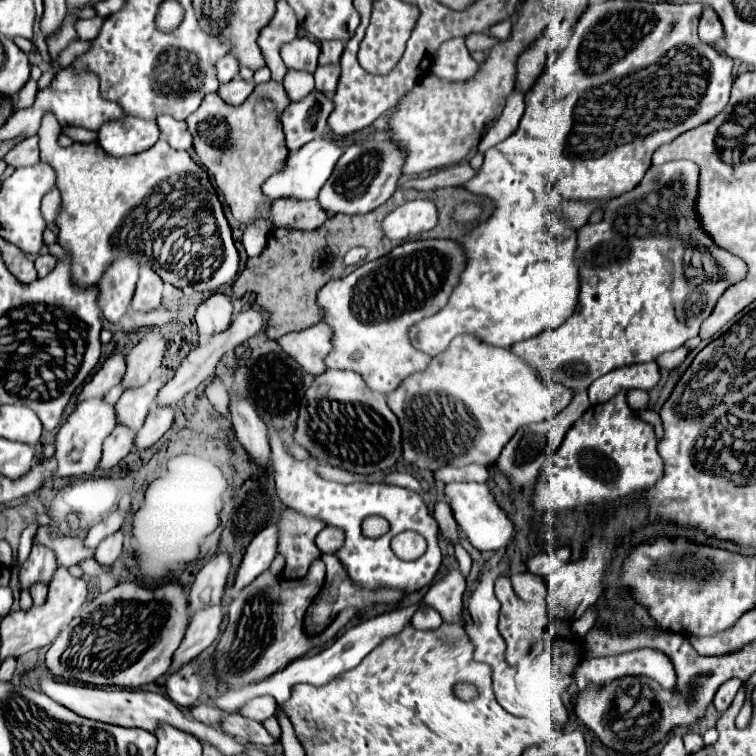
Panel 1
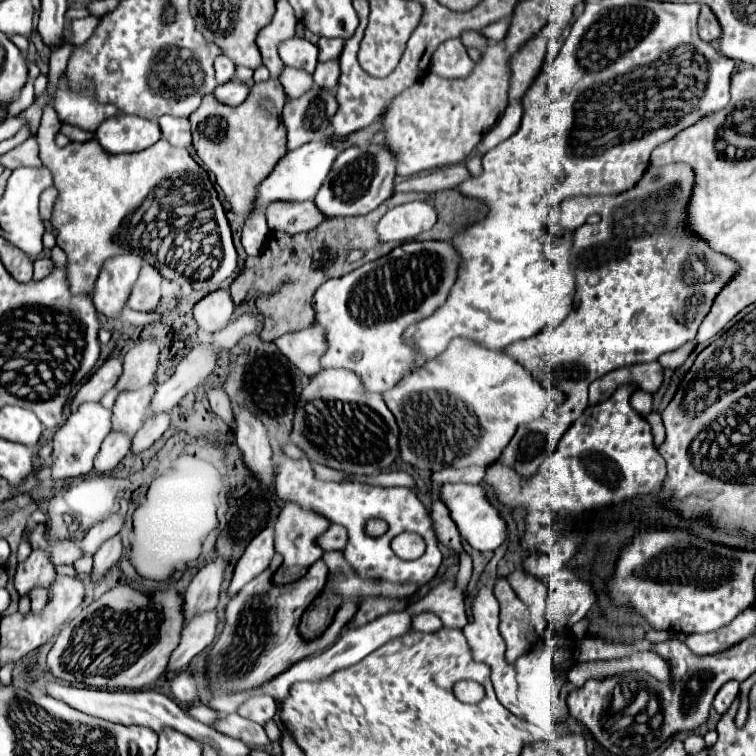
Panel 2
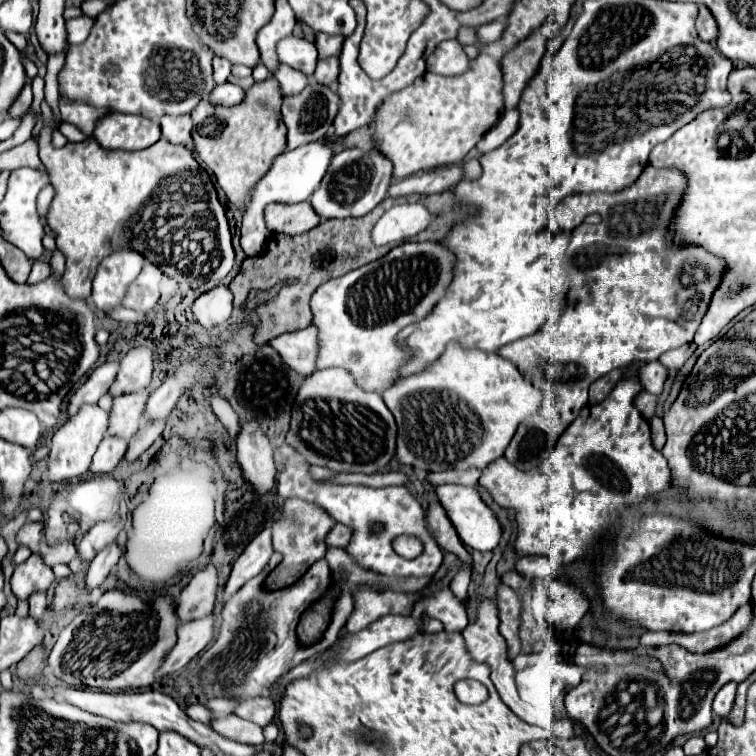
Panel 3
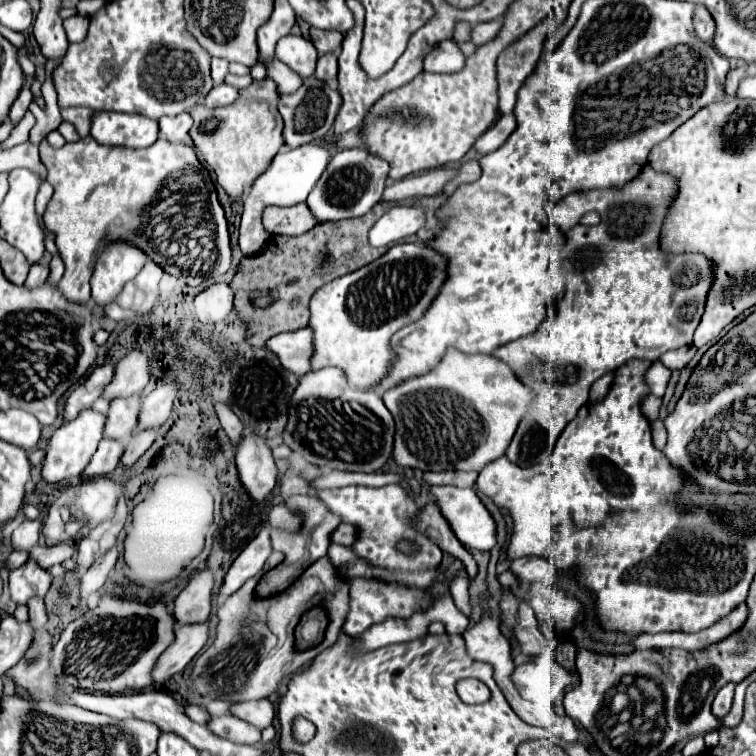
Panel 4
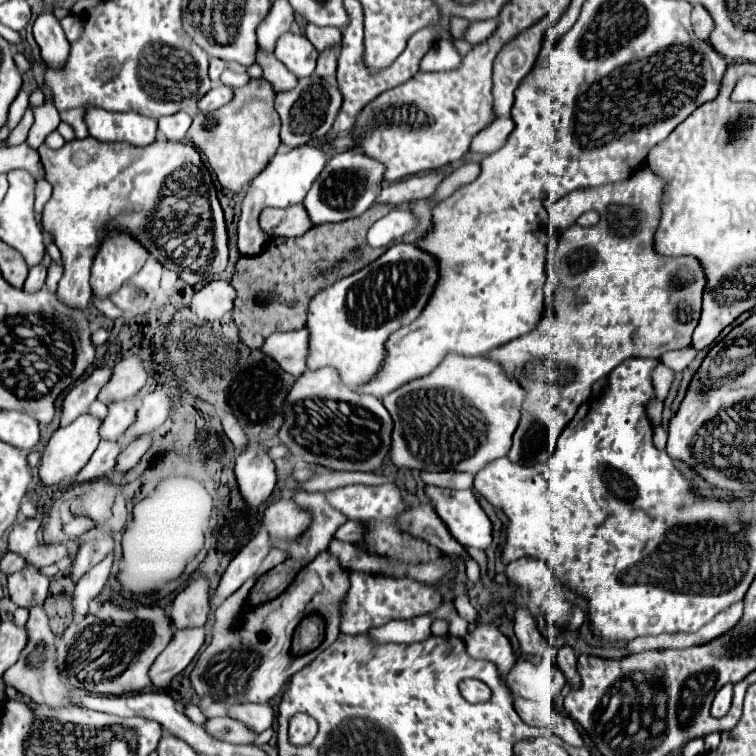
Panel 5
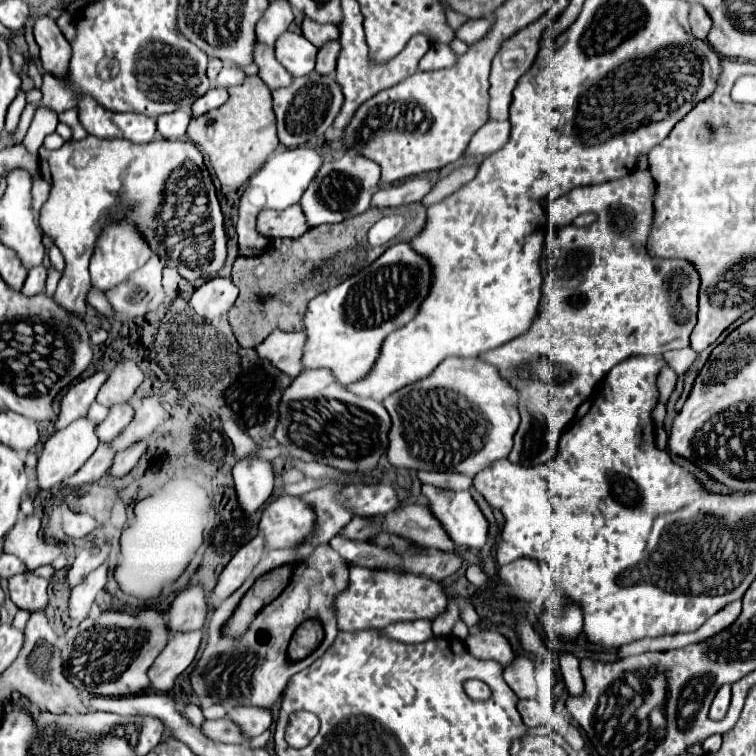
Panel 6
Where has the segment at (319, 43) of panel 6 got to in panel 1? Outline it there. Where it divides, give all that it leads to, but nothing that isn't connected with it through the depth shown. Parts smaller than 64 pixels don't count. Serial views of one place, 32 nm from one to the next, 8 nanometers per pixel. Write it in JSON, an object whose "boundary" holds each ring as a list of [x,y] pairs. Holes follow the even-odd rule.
{"boundary":[[[330,40],[330,42],[322,42],[322,54],[318,64],[320,66],[328,66],[328,64],[338,64],[340,56],[342,56],[344,44],[340,40]]]}

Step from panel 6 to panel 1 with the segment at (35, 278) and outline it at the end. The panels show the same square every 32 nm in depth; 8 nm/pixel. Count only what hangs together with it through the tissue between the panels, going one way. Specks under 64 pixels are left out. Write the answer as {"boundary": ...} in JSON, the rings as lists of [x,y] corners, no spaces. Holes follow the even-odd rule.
{"boundary":[[[40,254],[34,264],[36,264],[36,270],[38,270],[38,276],[44,278],[56,266],[56,256],[52,256],[52,254]]]}

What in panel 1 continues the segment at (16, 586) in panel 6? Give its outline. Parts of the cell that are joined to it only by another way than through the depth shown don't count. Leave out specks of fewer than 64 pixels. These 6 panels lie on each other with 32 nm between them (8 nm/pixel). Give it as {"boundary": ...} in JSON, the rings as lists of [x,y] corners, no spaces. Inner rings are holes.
{"boundary":[[[34,544],[30,558],[20,566],[20,588],[30,588],[34,582],[46,582],[52,578],[56,570],[56,554],[42,544]]]}

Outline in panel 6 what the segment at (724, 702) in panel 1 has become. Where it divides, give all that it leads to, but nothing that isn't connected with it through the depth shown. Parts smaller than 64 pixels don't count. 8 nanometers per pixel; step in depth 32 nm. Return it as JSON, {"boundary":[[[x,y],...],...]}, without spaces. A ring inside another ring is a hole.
{"boundary":[[[724,684],[724,686],[718,690],[718,694],[716,694],[716,698],[714,698],[712,706],[710,706],[710,716],[712,716],[712,720],[722,720],[722,718],[726,716],[728,706],[730,706],[730,696],[732,696],[732,688],[730,688],[730,684]]]}

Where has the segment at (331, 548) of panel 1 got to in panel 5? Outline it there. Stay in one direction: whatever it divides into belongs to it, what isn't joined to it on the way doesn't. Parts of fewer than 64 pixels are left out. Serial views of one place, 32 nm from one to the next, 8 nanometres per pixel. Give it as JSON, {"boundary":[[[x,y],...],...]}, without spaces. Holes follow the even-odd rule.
{"boundary":[[[346,522],[344,526],[340,526],[334,534],[336,540],[342,540],[342,542],[350,542],[350,544],[356,544],[360,542],[364,536],[364,526],[360,522]]]}

